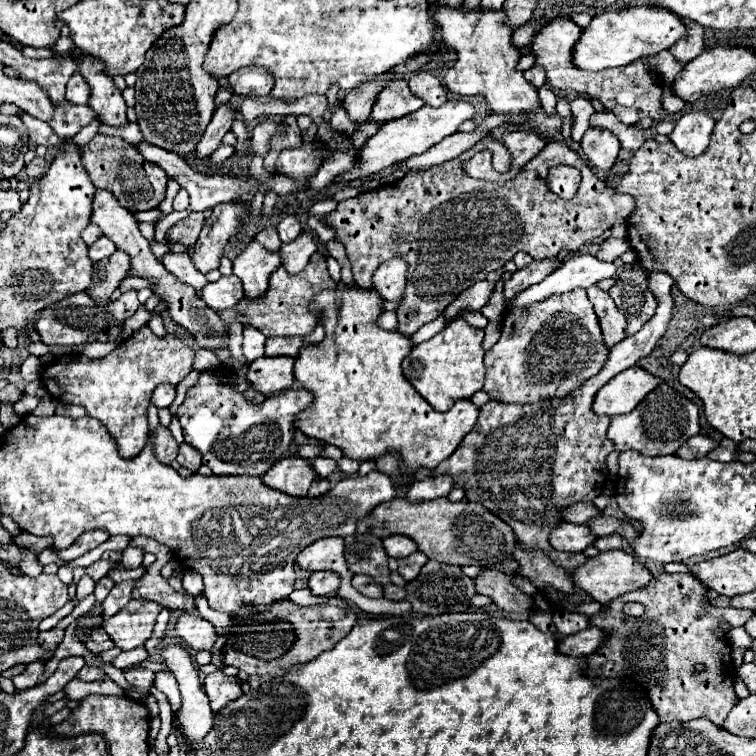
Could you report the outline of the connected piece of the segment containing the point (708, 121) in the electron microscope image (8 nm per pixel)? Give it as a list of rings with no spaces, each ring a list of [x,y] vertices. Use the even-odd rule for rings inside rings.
[[[688,112],[676,122],[674,132],[668,138],[682,154],[700,156],[710,142],[712,128],[714,118],[708,112]]]

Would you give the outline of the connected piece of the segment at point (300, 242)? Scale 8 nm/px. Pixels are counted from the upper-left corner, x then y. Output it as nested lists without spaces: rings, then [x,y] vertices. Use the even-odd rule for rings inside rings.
[[[300,234],[294,242],[280,246],[280,258],[282,266],[288,274],[298,274],[310,260],[310,256],[316,252],[316,242],[312,234]]]

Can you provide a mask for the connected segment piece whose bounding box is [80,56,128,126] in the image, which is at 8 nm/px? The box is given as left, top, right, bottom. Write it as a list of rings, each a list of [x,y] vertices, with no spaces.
[[[82,58],[80,74],[86,78],[86,82],[92,88],[88,106],[100,116],[102,124],[108,126],[124,126],[128,124],[126,118],[126,102],[122,98],[122,92],[114,86],[112,78],[104,74],[104,66],[92,58]]]

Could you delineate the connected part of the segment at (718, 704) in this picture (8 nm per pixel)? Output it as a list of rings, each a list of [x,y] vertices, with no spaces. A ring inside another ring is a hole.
[[[660,574],[652,580],[652,584],[638,588],[634,592],[622,594],[610,602],[610,614],[596,614],[590,616],[592,624],[598,628],[604,628],[610,632],[606,642],[592,654],[588,656],[588,676],[632,676],[640,684],[646,686],[652,706],[656,708],[658,716],[662,722],[690,722],[696,718],[706,718],[714,722],[716,726],[722,726],[724,718],[730,714],[730,710],[736,706],[738,696],[734,692],[734,678],[736,678],[736,666],[732,664],[732,648],[726,636],[720,630],[722,622],[728,622],[730,627],[740,627],[755,614],[748,609],[736,609],[732,607],[719,608],[714,606],[704,606],[702,604],[702,584],[690,574]],[[624,602],[642,602],[646,606],[644,616],[640,618],[630,618],[624,616],[622,604]],[[696,664],[702,664],[704,670],[696,672]]]

